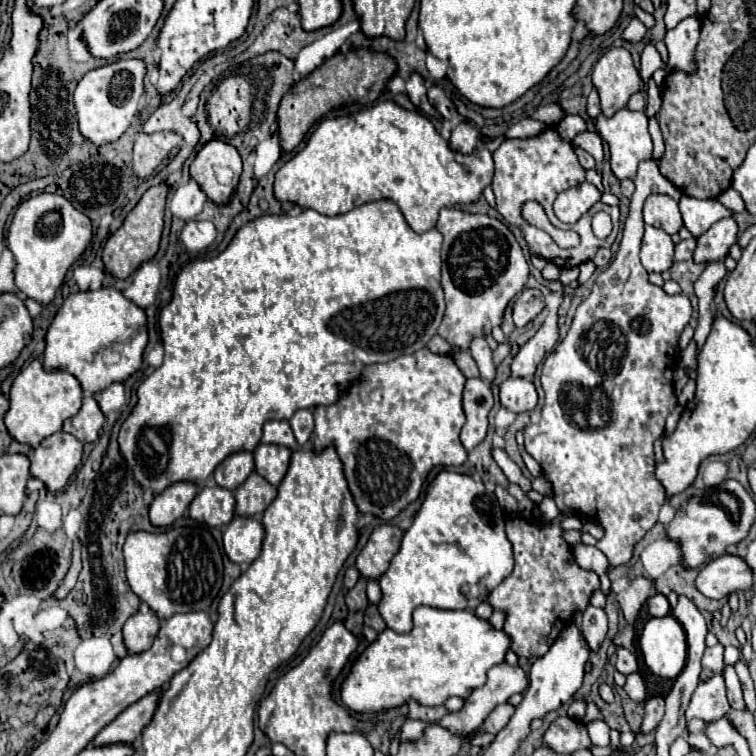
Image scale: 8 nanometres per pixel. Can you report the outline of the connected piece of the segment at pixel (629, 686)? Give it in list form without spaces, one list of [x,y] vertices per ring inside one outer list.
[[[631,673],[627,677],[627,683],[625,683],[625,691],[627,695],[635,701],[635,703],[645,703],[645,685],[643,685],[643,679],[639,673]]]

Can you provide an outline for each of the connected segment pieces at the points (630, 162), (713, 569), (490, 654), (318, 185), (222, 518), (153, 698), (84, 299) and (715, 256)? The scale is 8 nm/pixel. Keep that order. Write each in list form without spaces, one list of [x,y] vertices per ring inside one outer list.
[[[619,109],[611,119],[599,115],[599,119],[597,119],[597,129],[601,131],[603,139],[605,139],[607,145],[609,145],[611,169],[613,169],[613,175],[615,175],[617,179],[635,179],[635,175],[637,175],[637,165],[639,165],[641,161],[651,159],[653,143],[651,143],[651,135],[649,135],[649,129],[647,129],[647,127],[649,127],[647,115],[645,115],[645,113],[639,113],[639,111]]]
[[[729,553],[709,561],[697,577],[697,589],[709,599],[725,599],[733,591],[747,591],[751,587],[751,567],[741,557]]]
[[[417,607],[413,613],[413,631],[395,633],[391,629],[385,629],[383,633],[379,633],[379,639],[361,653],[341,685],[341,701],[355,713],[375,713],[391,707],[401,707],[411,697],[429,707],[443,705],[445,699],[451,695],[467,699],[477,687],[485,683],[487,671],[493,665],[505,661],[505,655],[509,651],[511,637],[503,629],[491,627],[487,619],[477,617],[475,611],[443,611],[433,607]]]
[[[381,101],[341,117],[323,119],[307,139],[305,147],[275,173],[275,197],[281,201],[293,201],[303,209],[315,209],[323,215],[341,215],[355,205],[391,199],[399,205],[409,227],[415,233],[425,233],[435,227],[441,207],[475,203],[491,181],[493,157],[487,147],[477,147],[469,155],[455,153],[429,117],[419,111],[409,111],[393,101]]]
[[[205,485],[189,505],[189,515],[195,521],[211,527],[227,525],[235,515],[235,497],[231,489],[219,485]]]
[[[161,689],[141,697],[137,703],[129,705],[117,719],[113,719],[95,739],[93,745],[109,745],[109,743],[135,743],[139,741],[143,729],[149,725],[157,705],[159,705]]]
[[[113,287],[71,293],[57,311],[45,341],[43,367],[47,371],[69,371],[79,379],[83,391],[97,393],[111,383],[125,381],[141,367],[143,351],[149,343],[147,315]]]
[[[725,217],[713,223],[709,231],[697,239],[695,261],[707,263],[707,261],[723,259],[729,253],[729,249],[737,243],[737,229],[739,227],[733,217]]]

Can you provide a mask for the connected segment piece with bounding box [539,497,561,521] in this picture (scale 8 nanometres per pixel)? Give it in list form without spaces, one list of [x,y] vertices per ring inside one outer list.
[[[545,497],[545,501],[539,505],[539,509],[543,511],[543,515],[545,515],[545,519],[555,519],[561,511],[557,509],[557,505],[555,505],[555,501],[553,499],[549,499],[549,497]]]

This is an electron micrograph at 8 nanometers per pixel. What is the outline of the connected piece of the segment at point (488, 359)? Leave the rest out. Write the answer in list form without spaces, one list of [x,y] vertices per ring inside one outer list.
[[[481,337],[473,339],[469,351],[471,351],[473,359],[477,361],[477,367],[479,367],[479,371],[481,371],[481,379],[485,379],[485,381],[491,383],[491,381],[495,379],[495,375],[497,375],[497,367],[495,367],[495,363],[493,363],[493,353],[491,353],[487,341],[481,339]]]

